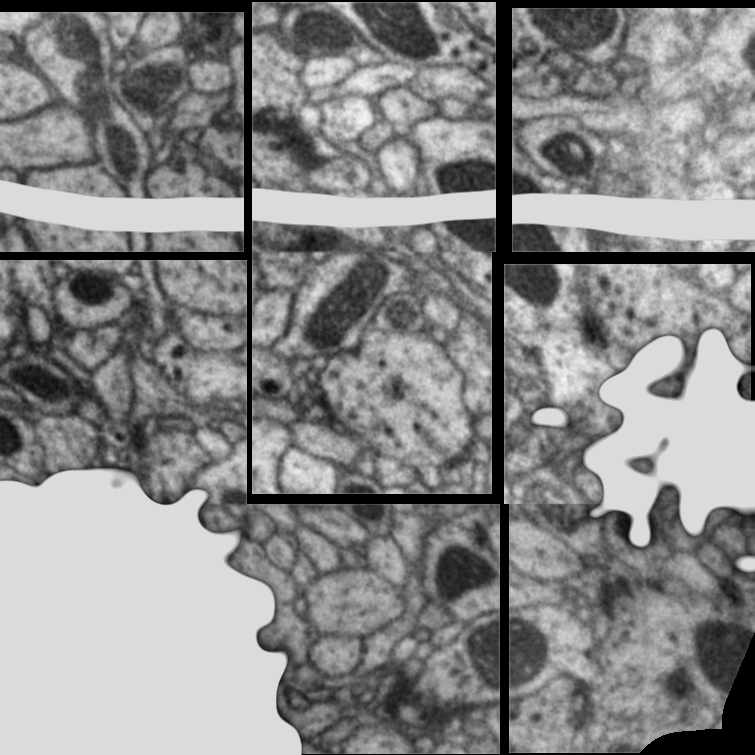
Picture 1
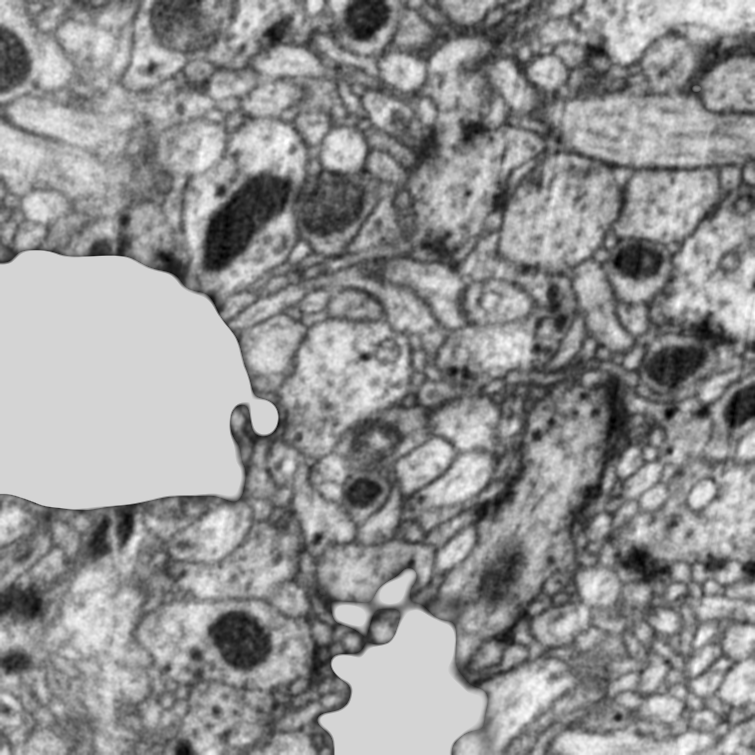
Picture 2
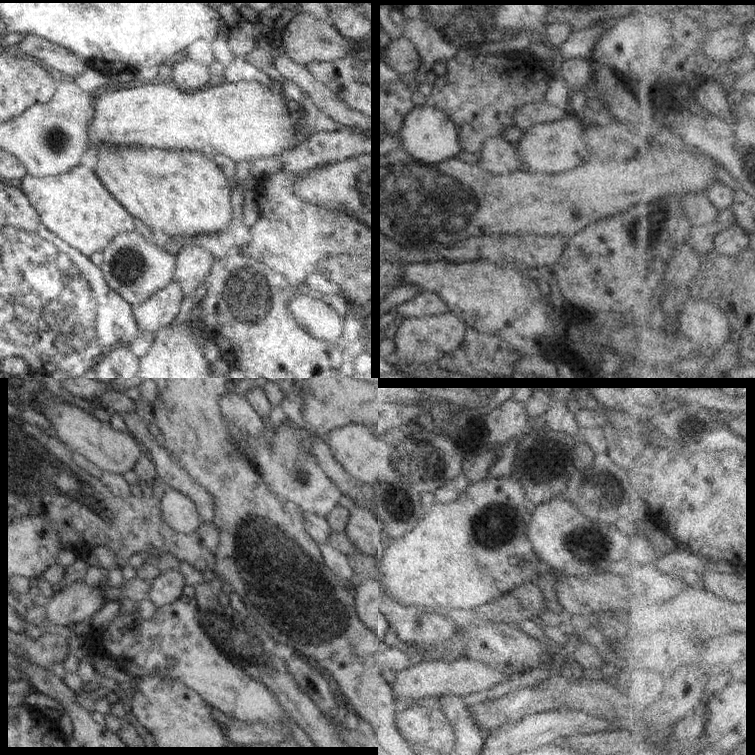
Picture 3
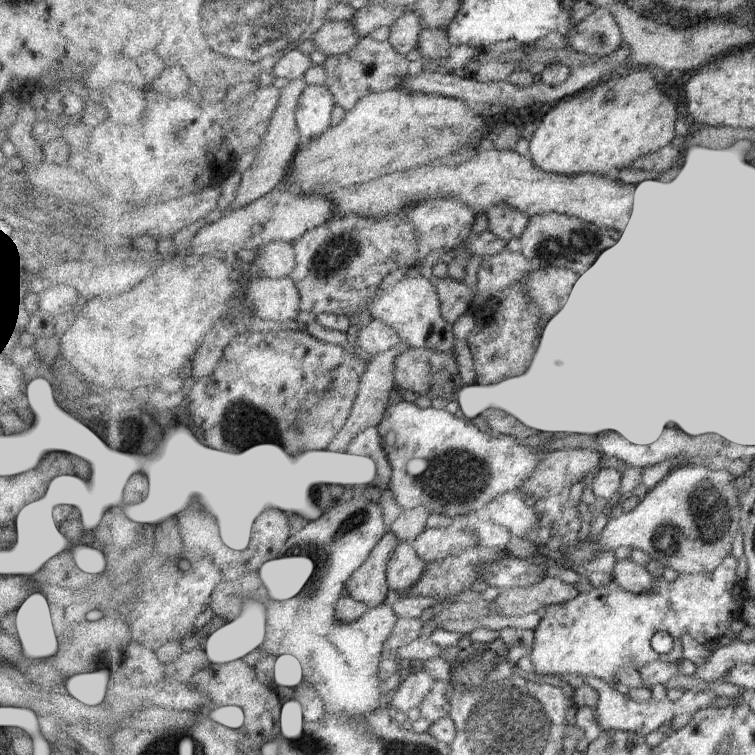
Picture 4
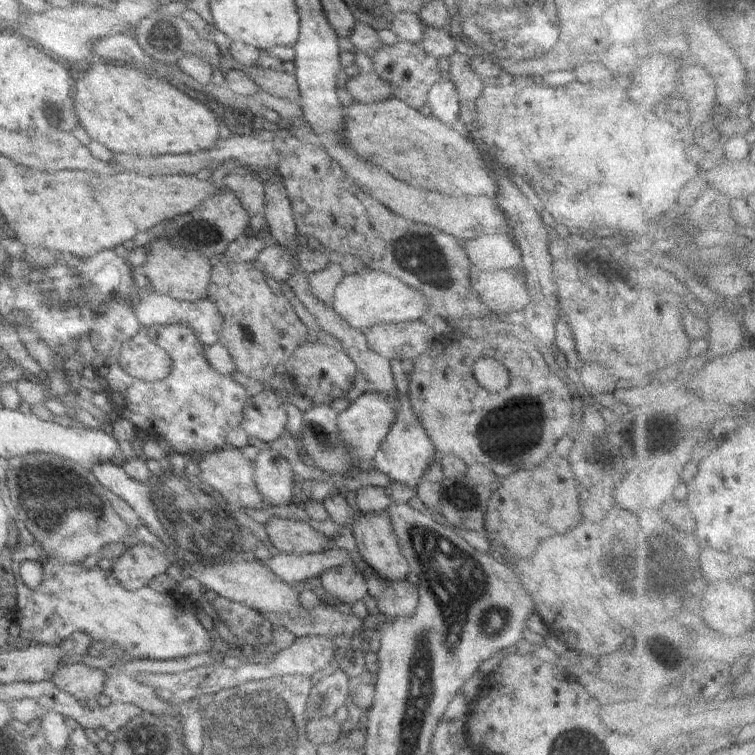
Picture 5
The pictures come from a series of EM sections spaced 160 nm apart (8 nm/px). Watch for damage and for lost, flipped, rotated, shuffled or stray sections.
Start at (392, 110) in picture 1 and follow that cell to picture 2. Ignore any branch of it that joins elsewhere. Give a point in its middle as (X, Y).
(314, 126)

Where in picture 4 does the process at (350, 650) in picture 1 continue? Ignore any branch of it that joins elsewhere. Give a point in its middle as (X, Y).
(370, 584)

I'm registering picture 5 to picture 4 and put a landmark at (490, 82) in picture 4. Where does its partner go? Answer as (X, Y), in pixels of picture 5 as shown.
(264, 82)

